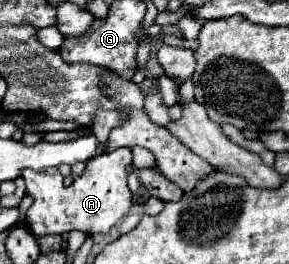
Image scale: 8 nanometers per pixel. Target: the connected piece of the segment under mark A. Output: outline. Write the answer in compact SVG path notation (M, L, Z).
M121 147L111 153L97 155L87 163L83 175L79 175L69 187L63 185L63 175L57 167L43 171L25 169L21 173L27 195L33 197L31 207L25 213L25 225L35 237L61 235L69 231L83 231L87 235L107 233L117 221L121 221L131 209L131 191L127 187L127 167L131 165L131 149Z

